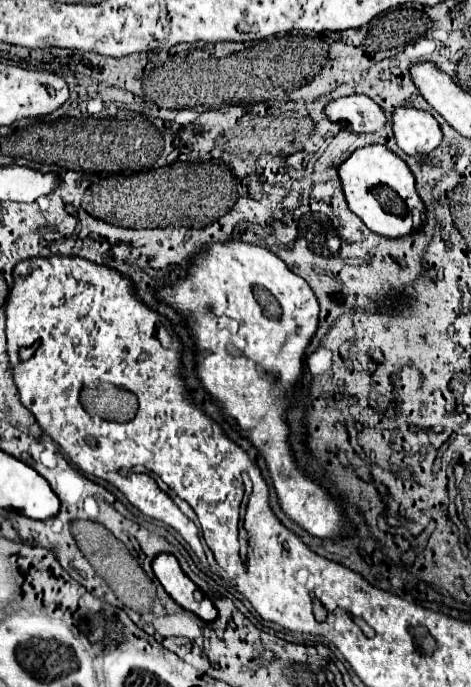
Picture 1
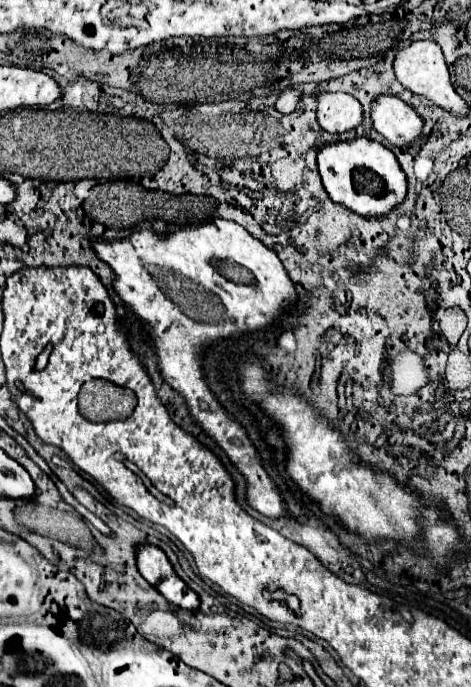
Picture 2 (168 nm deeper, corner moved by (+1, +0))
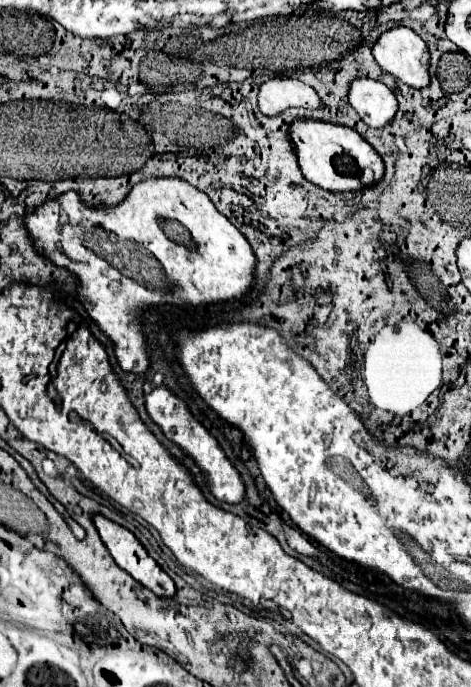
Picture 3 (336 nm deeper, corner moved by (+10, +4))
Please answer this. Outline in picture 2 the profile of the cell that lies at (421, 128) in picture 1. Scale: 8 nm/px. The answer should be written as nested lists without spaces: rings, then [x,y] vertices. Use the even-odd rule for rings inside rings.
[[[381,95],[375,99],[371,107],[373,127],[393,145],[405,147],[413,143],[421,131],[425,121],[399,97]]]

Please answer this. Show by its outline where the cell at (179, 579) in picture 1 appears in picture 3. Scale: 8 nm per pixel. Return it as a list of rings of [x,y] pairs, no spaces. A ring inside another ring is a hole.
[[[94,515],[92,521],[102,543],[108,547],[120,569],[130,573],[138,583],[160,597],[172,597],[176,593],[174,581],[158,567],[158,563],[148,555],[142,543],[128,529],[106,519],[104,515]]]

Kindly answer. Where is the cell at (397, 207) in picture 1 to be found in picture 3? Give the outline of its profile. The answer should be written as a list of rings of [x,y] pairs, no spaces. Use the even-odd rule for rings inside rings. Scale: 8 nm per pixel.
[[[300,119],[290,125],[288,137],[292,141],[302,175],[326,191],[360,191],[378,181],[384,173],[384,163],[376,149],[372,149],[372,145],[366,143],[350,127],[314,119]]]

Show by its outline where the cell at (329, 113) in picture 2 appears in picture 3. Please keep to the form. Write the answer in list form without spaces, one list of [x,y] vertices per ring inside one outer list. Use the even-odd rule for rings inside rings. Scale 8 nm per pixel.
[[[276,77],[262,83],[258,99],[260,99],[260,111],[264,115],[278,115],[288,107],[308,107],[308,109],[322,107],[312,87],[290,77]]]

